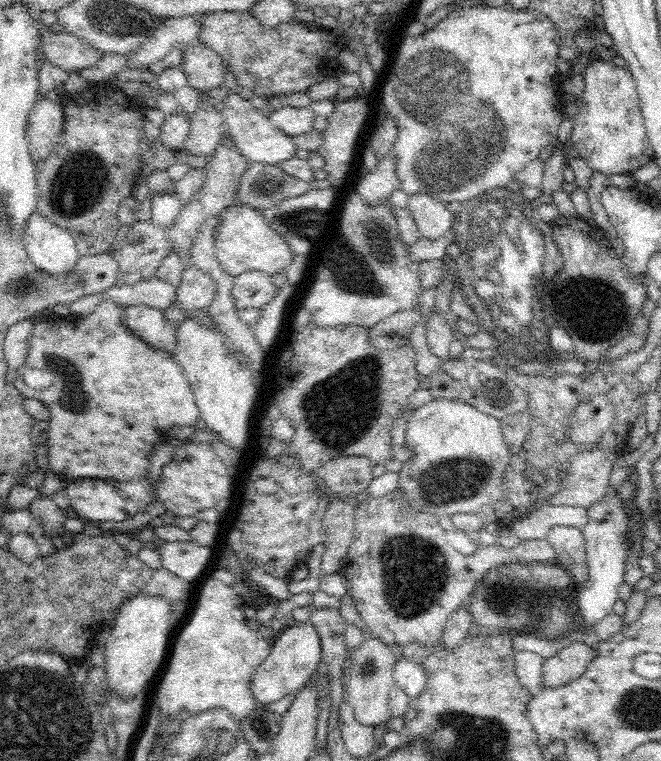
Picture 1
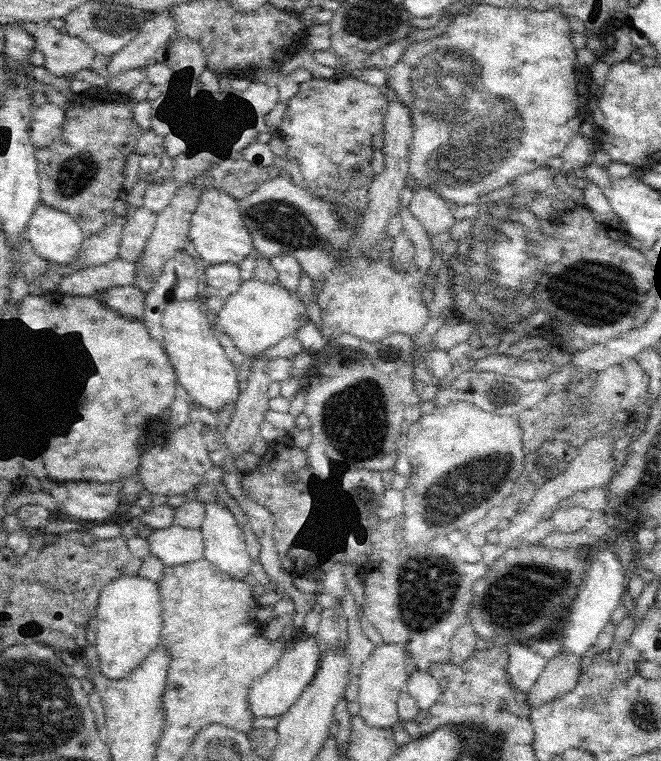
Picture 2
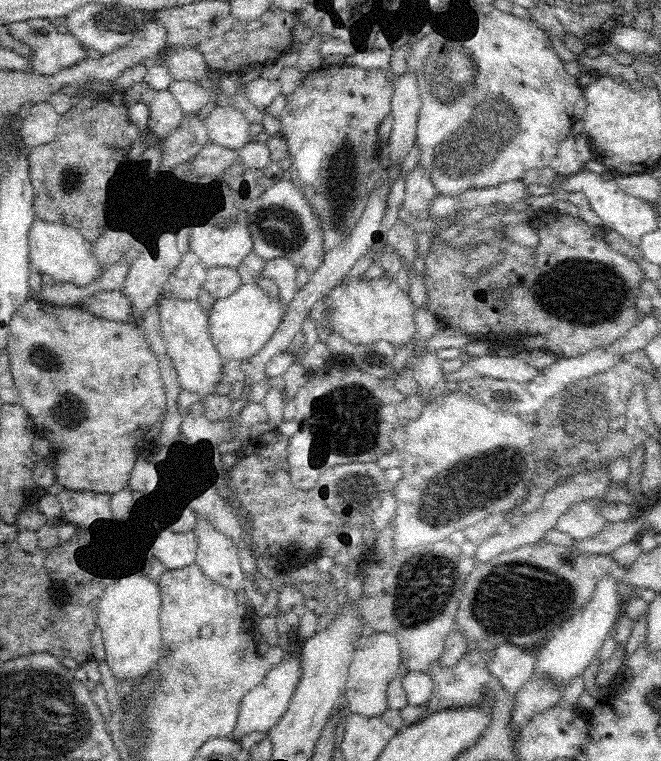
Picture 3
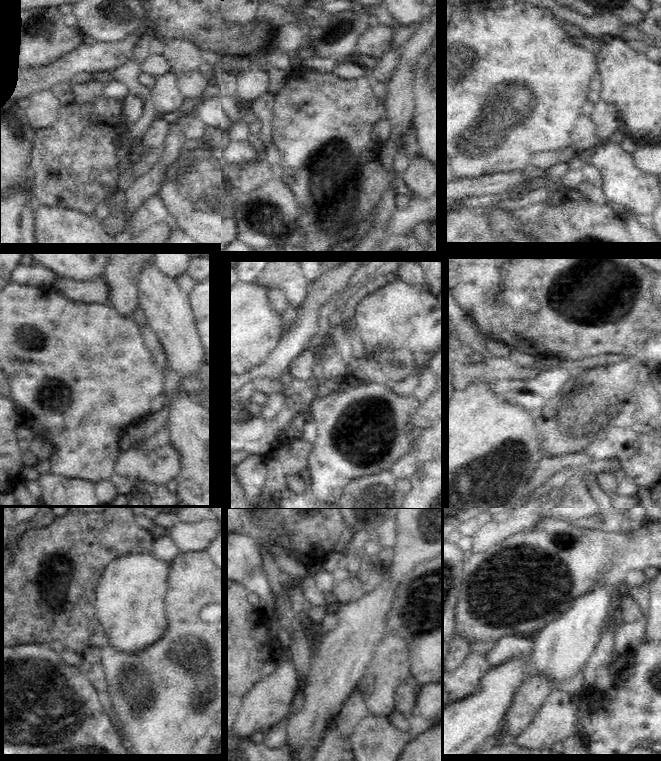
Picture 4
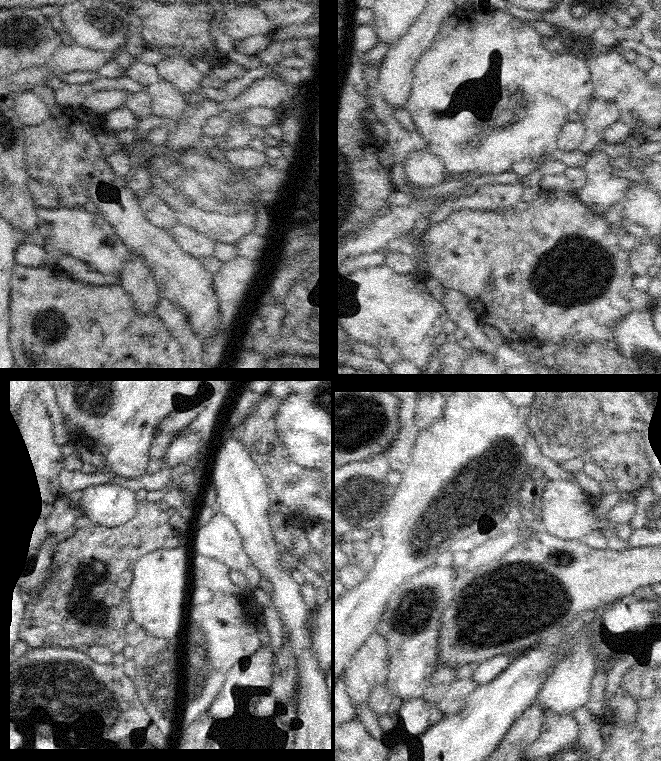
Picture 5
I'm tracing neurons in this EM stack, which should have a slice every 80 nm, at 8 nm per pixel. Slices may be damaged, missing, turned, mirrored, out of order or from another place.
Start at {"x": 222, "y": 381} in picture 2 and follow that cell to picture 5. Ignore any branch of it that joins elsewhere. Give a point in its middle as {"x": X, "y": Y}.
{"x": 185, "y": 282}

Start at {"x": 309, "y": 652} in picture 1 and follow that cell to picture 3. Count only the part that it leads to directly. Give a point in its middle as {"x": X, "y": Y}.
{"x": 261, "y": 710}

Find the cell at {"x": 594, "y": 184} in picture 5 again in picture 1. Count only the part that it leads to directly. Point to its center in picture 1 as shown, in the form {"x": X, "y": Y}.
{"x": 642, "y": 222}

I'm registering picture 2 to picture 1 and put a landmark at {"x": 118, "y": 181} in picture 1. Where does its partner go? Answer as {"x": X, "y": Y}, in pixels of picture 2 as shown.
{"x": 113, "y": 171}

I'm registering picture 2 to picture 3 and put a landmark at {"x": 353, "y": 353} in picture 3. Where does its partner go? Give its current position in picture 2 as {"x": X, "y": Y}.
{"x": 364, "y": 350}

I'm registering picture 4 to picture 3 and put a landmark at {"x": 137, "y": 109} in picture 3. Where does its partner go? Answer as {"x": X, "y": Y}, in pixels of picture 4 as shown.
{"x": 137, "y": 96}

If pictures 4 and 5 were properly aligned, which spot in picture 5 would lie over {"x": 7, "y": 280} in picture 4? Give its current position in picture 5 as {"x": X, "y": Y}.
{"x": 20, "y": 266}

